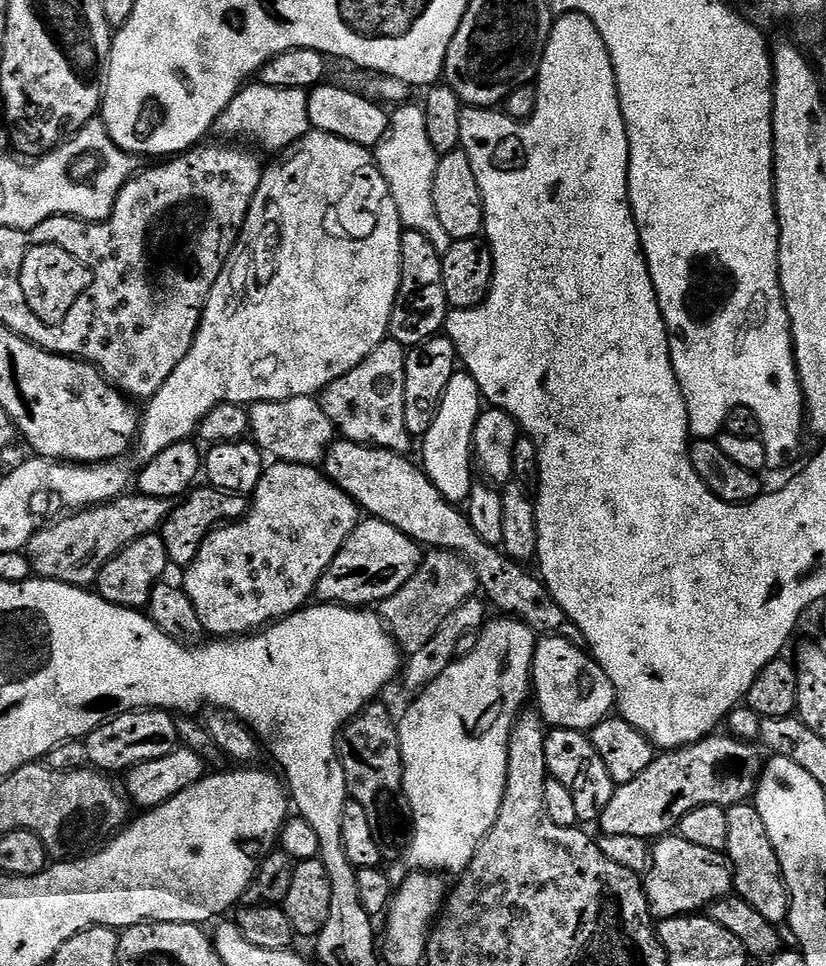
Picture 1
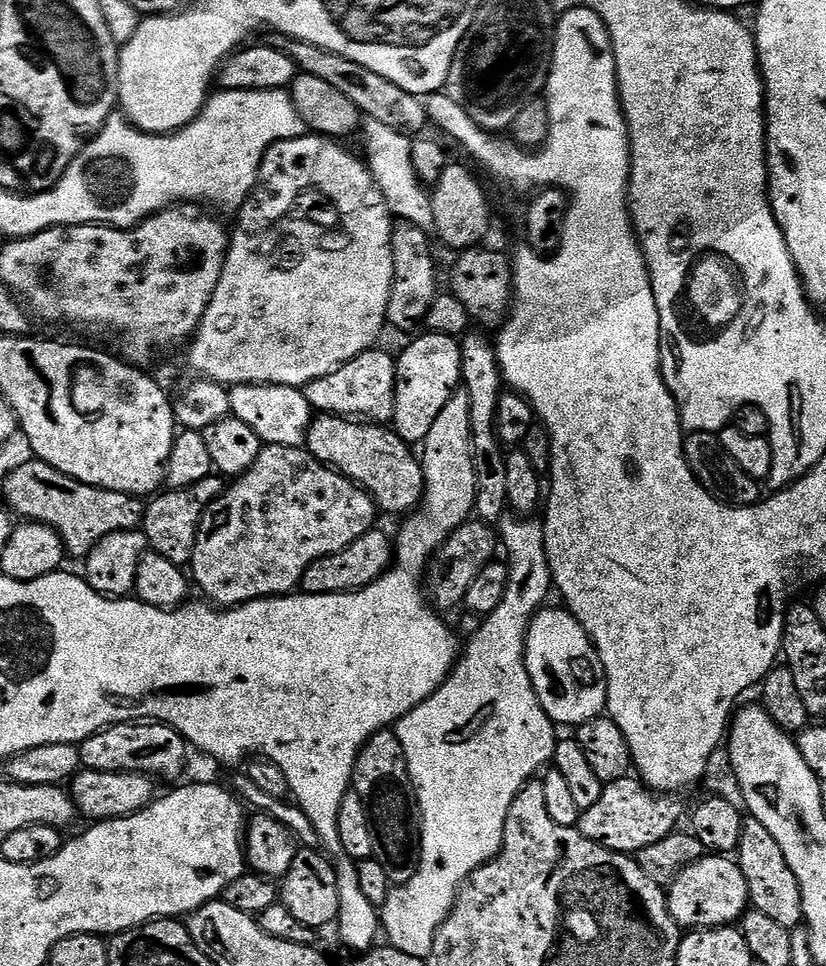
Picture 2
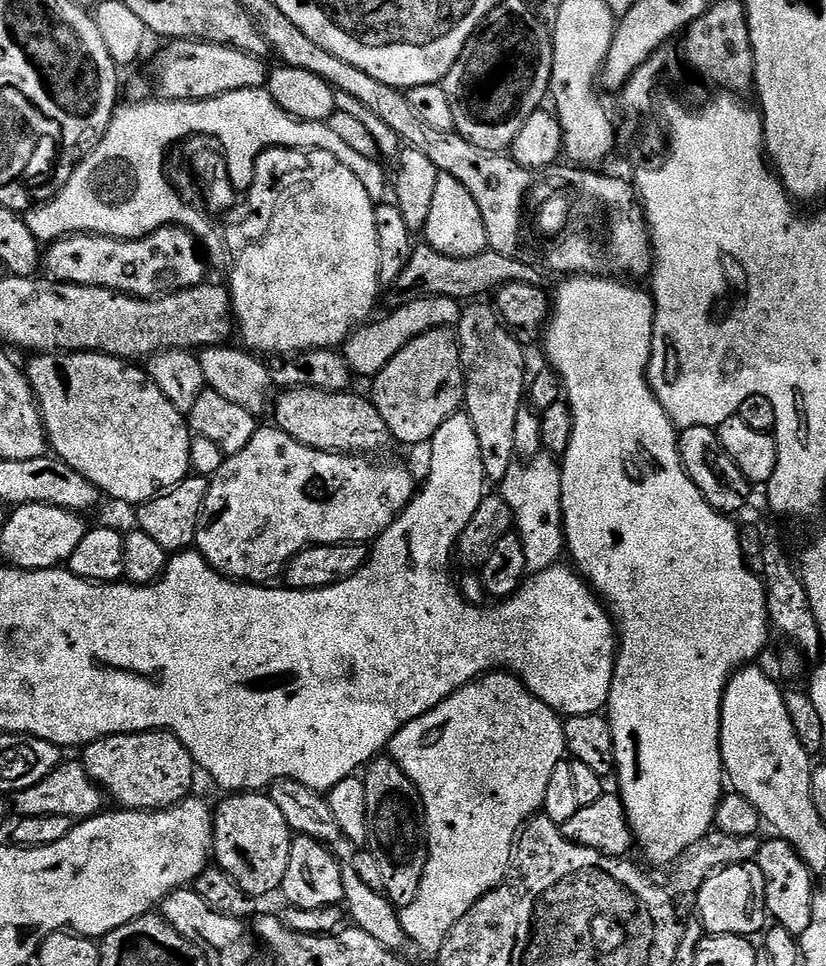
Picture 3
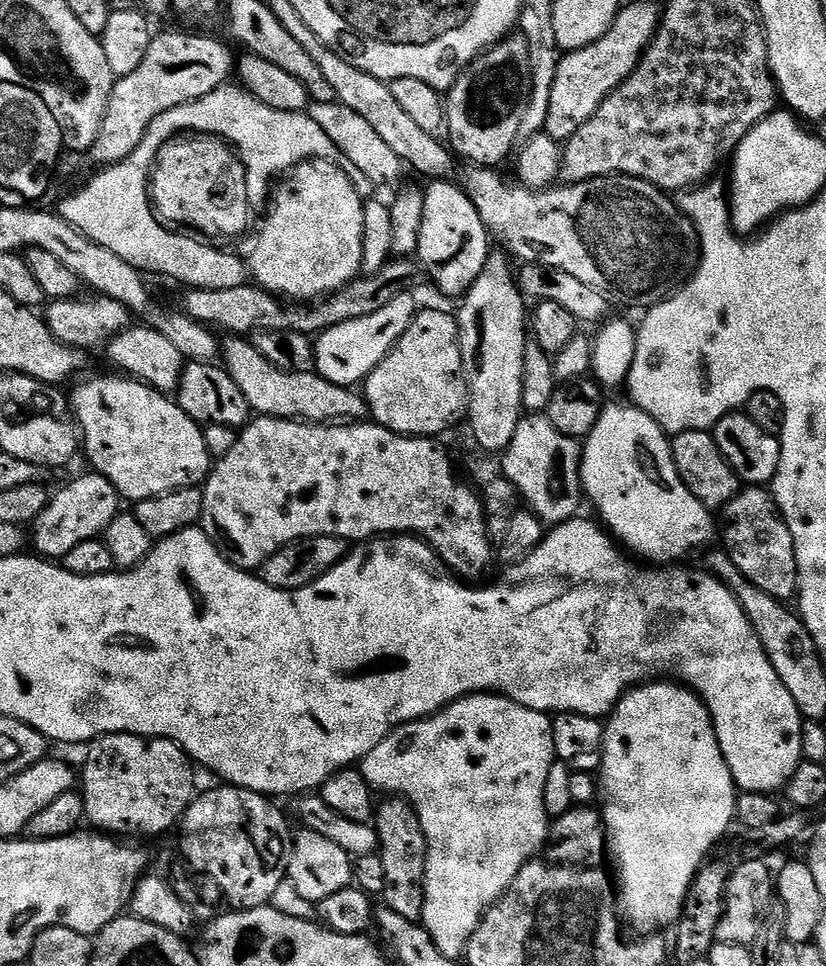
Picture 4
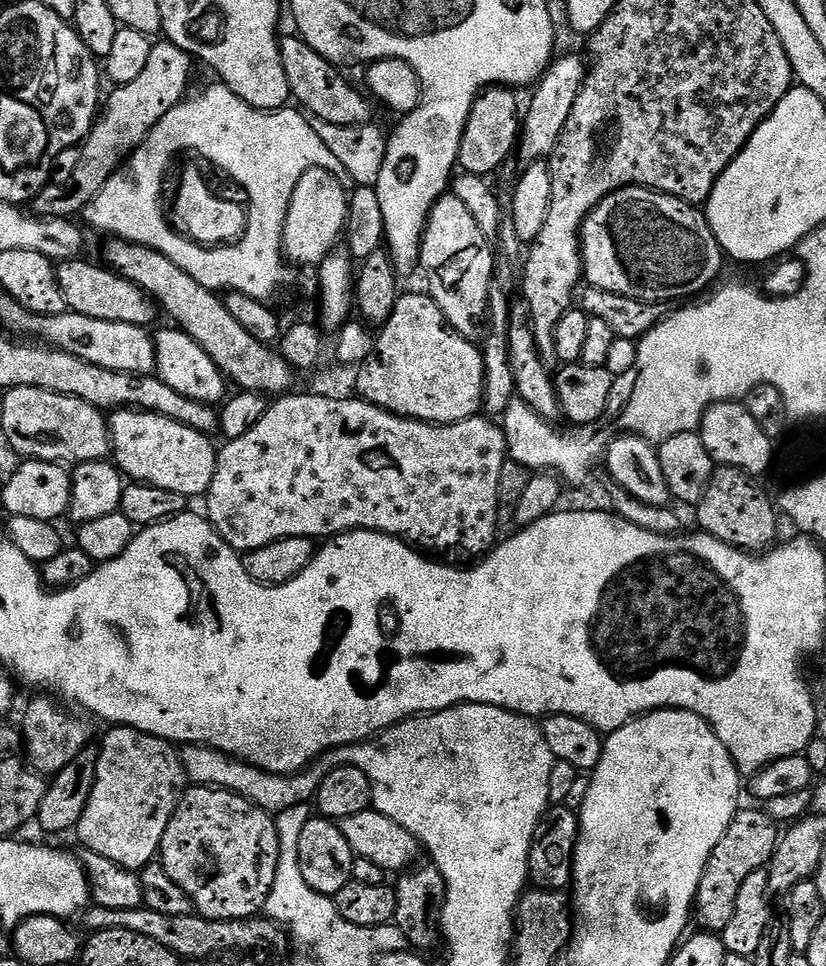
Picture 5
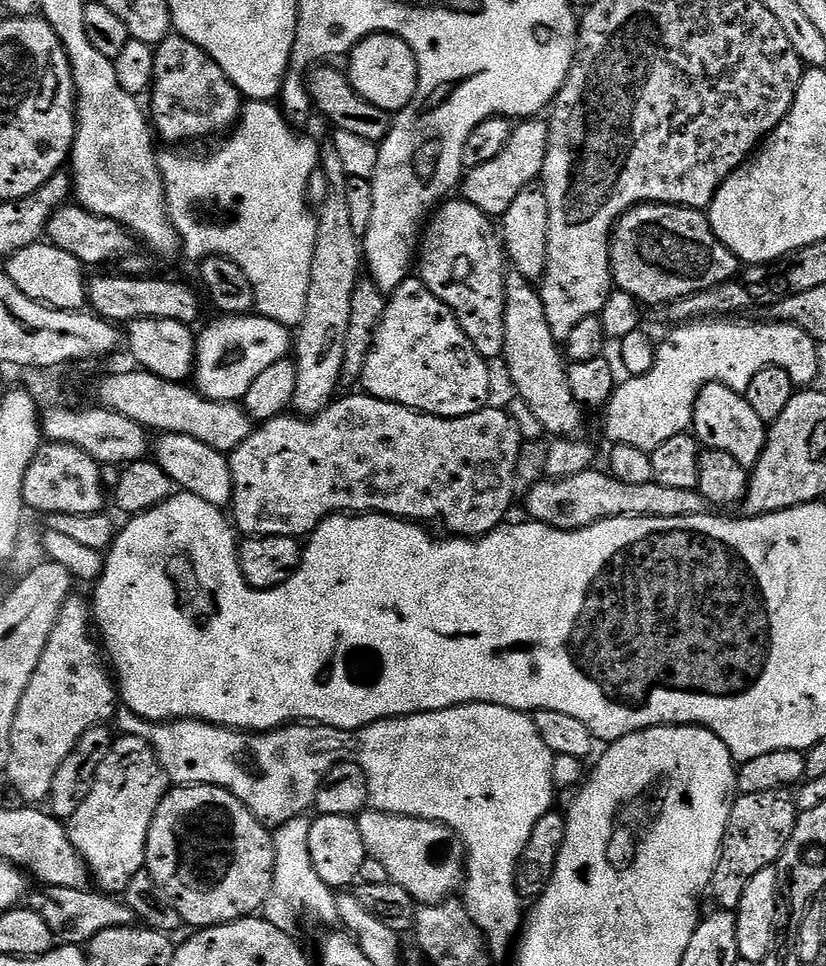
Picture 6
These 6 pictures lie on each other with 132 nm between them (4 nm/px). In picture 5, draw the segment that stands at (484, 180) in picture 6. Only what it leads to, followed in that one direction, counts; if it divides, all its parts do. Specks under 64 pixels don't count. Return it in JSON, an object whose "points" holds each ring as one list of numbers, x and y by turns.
{"points":[[557,55,535,85,536,93,533,94,532,101,526,104,526,111,522,116,518,141,518,156,524,162,547,161,558,146,560,135,566,126,566,118,570,118,570,110,574,110,574,98,578,98,580,88,584,85,586,64,581,60,576,56]]}

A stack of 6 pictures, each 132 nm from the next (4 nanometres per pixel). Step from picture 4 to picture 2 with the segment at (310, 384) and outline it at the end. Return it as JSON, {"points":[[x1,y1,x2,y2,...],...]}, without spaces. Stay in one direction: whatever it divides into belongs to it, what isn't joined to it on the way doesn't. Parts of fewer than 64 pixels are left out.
{"points":[[320,414,313,419,308,428,306,450,319,464,326,464,335,472,340,472,347,480,352,480,363,488,376,503,381,513,393,512,394,515,403,517,413,510,419,509,424,499,424,470,421,461,413,449,391,427,361,422,346,416,330,416]]}

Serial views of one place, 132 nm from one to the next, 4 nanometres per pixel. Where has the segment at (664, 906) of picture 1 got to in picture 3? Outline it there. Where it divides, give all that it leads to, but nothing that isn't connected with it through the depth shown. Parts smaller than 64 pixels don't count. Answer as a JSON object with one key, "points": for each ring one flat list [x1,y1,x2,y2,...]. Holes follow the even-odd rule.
{"points":[[756,863,730,866,694,893,695,915,709,936,747,936,756,938,765,931,770,917,766,906,766,878],[765,923,765,924,764,924],[757,935,757,936,756,936]]}

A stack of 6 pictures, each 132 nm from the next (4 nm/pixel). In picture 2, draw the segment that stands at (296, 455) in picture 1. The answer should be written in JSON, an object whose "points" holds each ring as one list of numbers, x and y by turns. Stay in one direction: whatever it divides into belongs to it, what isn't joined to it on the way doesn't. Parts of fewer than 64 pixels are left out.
{"points":[[238,384,229,391,232,415,246,422,254,434,258,434,261,445,299,448,308,439,308,428,314,419,314,409,306,402,303,391,298,388,277,388,262,384]]}

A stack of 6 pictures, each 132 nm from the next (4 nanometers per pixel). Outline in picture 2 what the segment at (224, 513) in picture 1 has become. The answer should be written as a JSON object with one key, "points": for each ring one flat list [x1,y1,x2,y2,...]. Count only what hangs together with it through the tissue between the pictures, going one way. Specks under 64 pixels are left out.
{"points":[[213,474,202,478,202,482,194,482,194,486,173,488,153,495,147,501,142,525,149,549,162,554,162,558,166,558,169,562,187,565,192,558,202,514,223,494,225,487,225,481,219,475]]}

